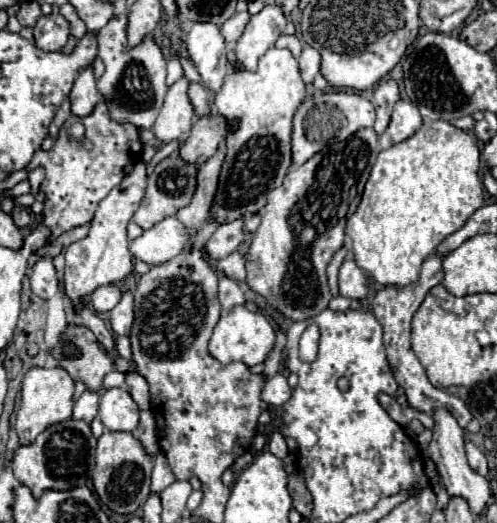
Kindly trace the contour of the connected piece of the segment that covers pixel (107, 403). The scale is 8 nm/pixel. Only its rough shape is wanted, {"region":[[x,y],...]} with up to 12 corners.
{"region":[[125,388],[99,398],[99,418],[109,430],[133,432],[139,406]]}

